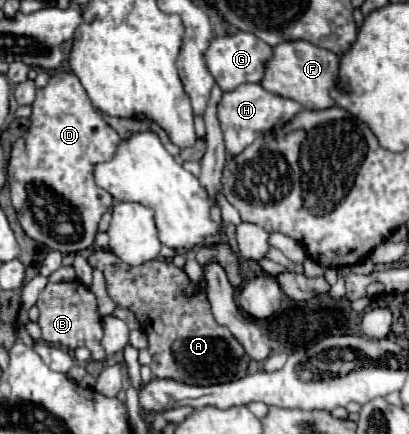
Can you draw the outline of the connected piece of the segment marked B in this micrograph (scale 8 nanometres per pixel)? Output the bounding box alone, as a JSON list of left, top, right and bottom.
[36,279,106,361]

